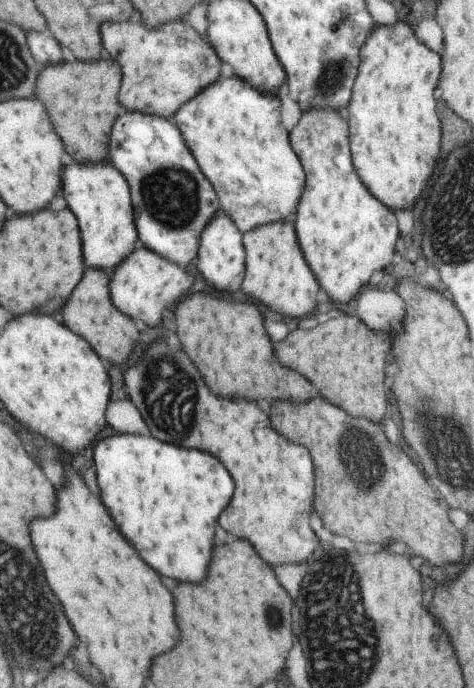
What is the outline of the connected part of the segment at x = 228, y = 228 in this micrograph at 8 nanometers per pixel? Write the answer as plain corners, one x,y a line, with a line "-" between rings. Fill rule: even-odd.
222,210
213,217
210,226
204,231
200,247
197,268
205,280
212,284
214,290
220,292
236,292
244,276
244,248
242,248
242,233
232,224
232,219

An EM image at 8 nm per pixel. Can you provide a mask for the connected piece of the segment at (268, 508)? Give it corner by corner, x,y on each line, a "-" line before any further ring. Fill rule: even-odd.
166,342
150,350
142,364
128,372
126,382
154,436
176,446
212,452
226,466
236,484
232,504
220,520
226,532
252,540
272,568
304,562
320,546
310,528
315,467
311,453
276,434
256,404
216,398
186,352
172,352

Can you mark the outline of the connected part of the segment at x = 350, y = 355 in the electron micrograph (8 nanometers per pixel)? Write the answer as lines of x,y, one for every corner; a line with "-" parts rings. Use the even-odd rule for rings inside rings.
348,314
348,318
344,318
341,315
332,322
320,324
314,330
292,332
288,338
274,344
275,355
281,365
308,379
315,393
326,397
329,403
350,412
351,416
382,422
388,410
384,380
390,340
384,334
372,332
367,324
358,322
354,316
350,318

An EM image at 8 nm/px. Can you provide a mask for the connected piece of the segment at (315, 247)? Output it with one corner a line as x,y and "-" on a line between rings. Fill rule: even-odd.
303,111
293,128
292,148
306,172
300,216
294,216
295,228
300,228
300,244
304,244
308,264
312,264
312,272
320,276
320,288
324,288
328,298
348,304
374,272
392,264
398,220
356,176
348,146
348,124
338,112

